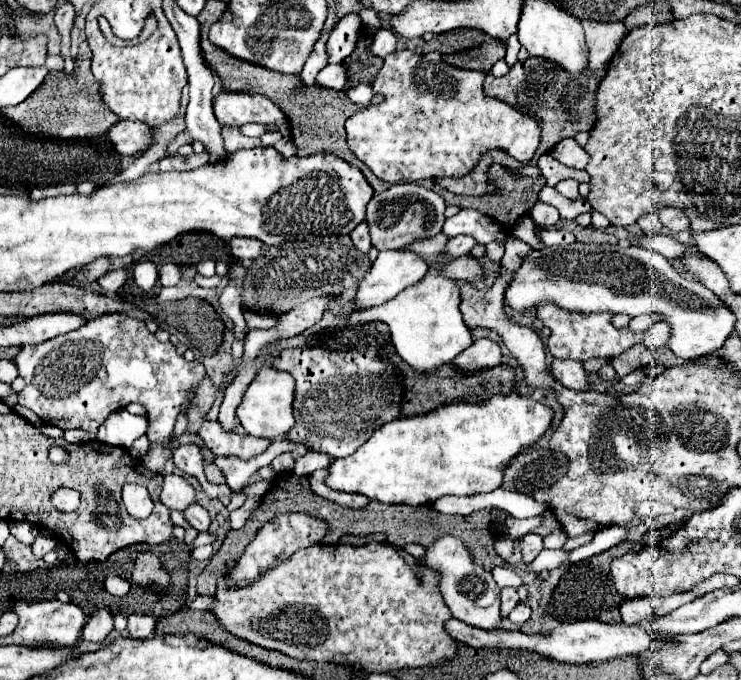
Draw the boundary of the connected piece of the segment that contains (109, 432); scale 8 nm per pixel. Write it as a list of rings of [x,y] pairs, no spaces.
[[[126,410],[114,412],[98,430],[98,440],[104,444],[128,448],[136,438],[146,434],[146,418],[134,416]]]

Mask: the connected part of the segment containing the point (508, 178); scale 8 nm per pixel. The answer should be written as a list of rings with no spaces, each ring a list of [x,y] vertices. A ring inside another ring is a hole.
[[[492,166],[490,170],[490,176],[492,180],[498,184],[498,194],[486,194],[486,196],[472,196],[472,200],[468,200],[468,196],[458,196],[458,194],[452,194],[444,188],[436,188],[434,180],[422,180],[420,186],[428,188],[428,190],[434,190],[438,192],[448,206],[460,206],[460,208],[474,208],[474,210],[480,210],[484,214],[488,214],[490,218],[494,218],[496,222],[500,222],[506,230],[512,230],[514,228],[514,222],[522,216],[530,216],[530,210],[532,206],[538,202],[538,192],[546,186],[546,178],[540,176],[540,178],[530,178],[530,176],[520,176],[520,174],[512,174],[508,172],[506,168],[502,166]]]

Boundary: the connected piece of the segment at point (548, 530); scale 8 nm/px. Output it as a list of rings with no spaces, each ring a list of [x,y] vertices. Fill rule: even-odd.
[[[548,510],[548,512],[544,512],[544,516],[542,516],[542,524],[540,524],[538,528],[534,528],[532,532],[534,532],[534,534],[540,534],[540,536],[544,538],[544,536],[552,534],[556,528],[560,528],[560,522],[558,522],[556,516]]]

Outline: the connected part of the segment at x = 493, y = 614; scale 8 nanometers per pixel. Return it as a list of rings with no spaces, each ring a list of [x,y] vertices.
[[[456,562],[452,564],[452,570],[446,574],[446,580],[442,584],[442,598],[446,606],[450,608],[452,616],[482,630],[500,630],[502,614],[500,614],[500,588],[494,582],[492,574],[478,566],[476,562]]]

